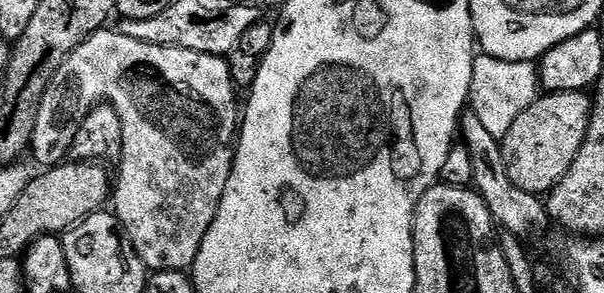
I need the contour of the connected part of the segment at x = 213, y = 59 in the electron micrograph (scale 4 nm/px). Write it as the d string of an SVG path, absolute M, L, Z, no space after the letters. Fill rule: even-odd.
M104 27L98 33L94 33L89 39L85 39L85 43L81 43L81 47L70 50L61 63L61 67L51 77L51 82L48 83L44 91L43 101L39 105L36 127L31 132L31 149L33 154L35 153L36 159L43 164L43 167L54 167L60 164L61 157L55 154L59 149L59 141L74 142L75 132L81 128L82 121L87 117L87 114L96 105L104 103L111 105L119 113L121 131L123 132L121 156L121 164L123 163L123 166L119 169L120 181L116 185L114 182L113 185L113 205L115 201L113 212L115 217L125 227L125 231L129 235L137 255L141 255L141 259L146 263L148 270L187 271L194 265L197 259L197 251L201 251L201 243L209 231L209 227L205 227L205 223L209 219L209 209L213 209L213 199L211 199L211 203L189 203L189 137L225 137L225 139L237 137L237 126L241 121L241 101L235 98L235 93L237 93L237 86L234 83L234 79L231 78L227 57L198 53L188 49L178 49L172 45L141 43L137 39L129 39L129 35L118 32L114 28Z

